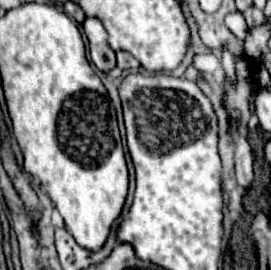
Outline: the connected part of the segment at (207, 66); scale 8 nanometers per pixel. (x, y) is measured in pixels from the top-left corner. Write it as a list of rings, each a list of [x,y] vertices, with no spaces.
[[[214,54],[195,55],[192,66],[202,71],[202,73],[223,73],[221,60],[216,60],[216,55]]]

